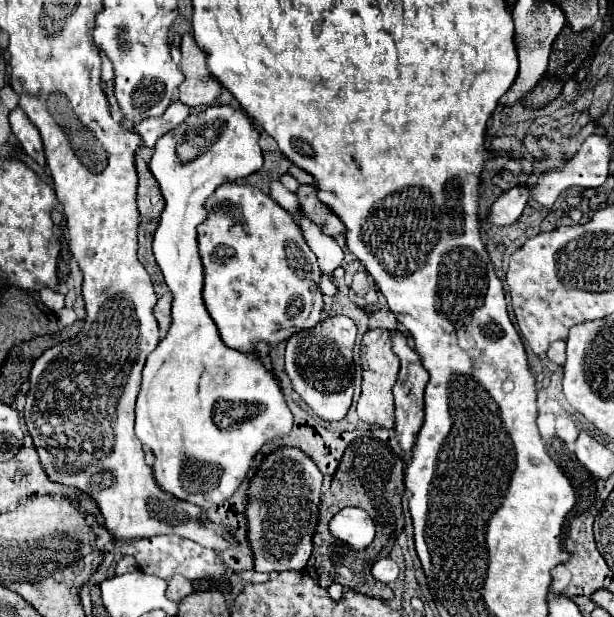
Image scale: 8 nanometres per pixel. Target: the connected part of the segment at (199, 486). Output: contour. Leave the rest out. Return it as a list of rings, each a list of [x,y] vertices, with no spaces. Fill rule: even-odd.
[[[231,105],[209,106],[199,114],[191,114],[183,124],[163,134],[157,144],[149,168],[161,186],[165,198],[165,210],[159,218],[157,232],[153,236],[153,254],[165,276],[165,282],[173,294],[171,328],[149,354],[143,368],[143,384],[137,398],[135,434],[155,454],[153,478],[163,492],[177,500],[191,502],[199,508],[221,504],[237,490],[245,478],[255,454],[271,440],[283,438],[293,428],[293,416],[285,404],[283,392],[257,354],[243,354],[223,344],[215,322],[211,320],[203,298],[203,264],[197,248],[197,226],[207,218],[205,202],[225,182],[245,178],[263,166],[263,154],[259,148],[259,132],[243,110]]]

